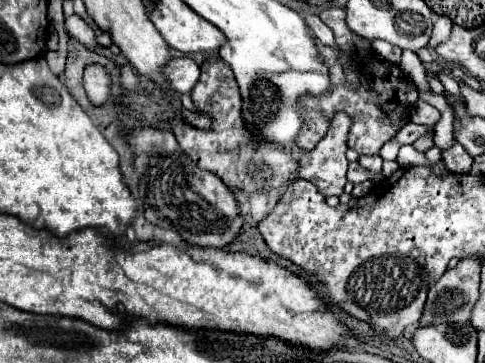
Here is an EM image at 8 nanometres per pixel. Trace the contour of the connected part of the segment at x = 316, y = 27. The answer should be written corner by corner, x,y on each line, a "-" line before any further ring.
307,16
305,22
309,22
311,32
313,32
323,44
327,44
327,46
333,46
333,44
335,44
335,34
333,34
331,28
325,26
321,20
315,20
315,16

